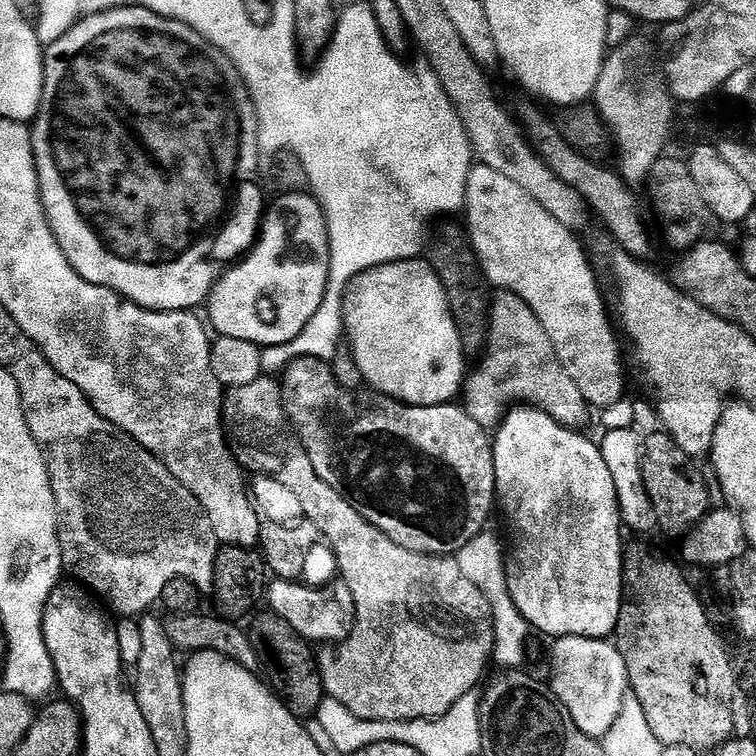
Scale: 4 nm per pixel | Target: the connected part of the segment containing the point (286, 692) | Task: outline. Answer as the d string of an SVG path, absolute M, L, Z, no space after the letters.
M264 610L261 616L255 616L251 617L252 625L247 625L246 631L250 646L260 663L259 675L297 720L304 722L315 717L326 693L317 657L312 657L313 645L302 639L290 622L282 622L282 618L278 618L271 610Z

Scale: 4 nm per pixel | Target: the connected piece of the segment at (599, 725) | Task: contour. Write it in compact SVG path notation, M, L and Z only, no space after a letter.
M581 636L559 637L553 644L550 660L550 690L570 714L584 734L603 739L621 712L622 698L627 692L625 659L609 641Z

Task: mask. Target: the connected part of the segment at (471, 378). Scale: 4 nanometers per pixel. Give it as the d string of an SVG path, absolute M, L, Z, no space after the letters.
M500 290L491 297L486 343L480 358L480 365L467 373L462 389L462 407L468 417L485 430L499 425L506 415L504 407L507 404L543 412L565 430L583 429L580 427L590 415L588 404L578 386L574 386L570 374L562 370L562 362L558 362L550 338L546 330L542 330L542 322L538 322L534 310L530 310L520 296Z

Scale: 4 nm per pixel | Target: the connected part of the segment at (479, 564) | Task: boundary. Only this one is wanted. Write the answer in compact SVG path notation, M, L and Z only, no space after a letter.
M481 534L466 546L462 546L462 550L456 553L454 559L458 567L462 570L462 574L466 574L474 582L474 586L478 586L478 590L482 590L482 594L490 602L492 607L492 621L494 622L494 630L496 631L496 647L494 649L495 659L498 661L505 660L506 663L520 666L524 660L524 643L528 640L528 632L530 633L529 624L522 618L522 614L514 606L514 602L508 593L508 578L506 575L505 565L502 563L502 556L496 553L496 548L487 540L487 535Z

